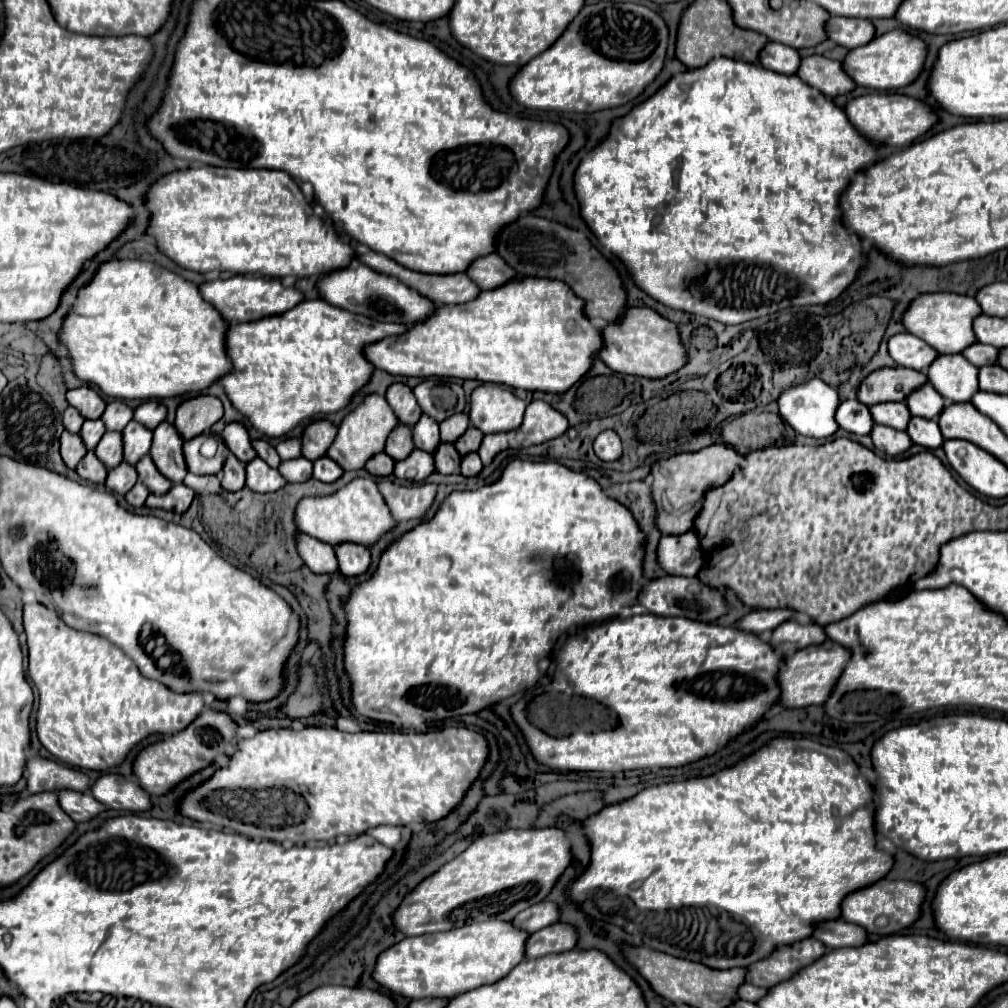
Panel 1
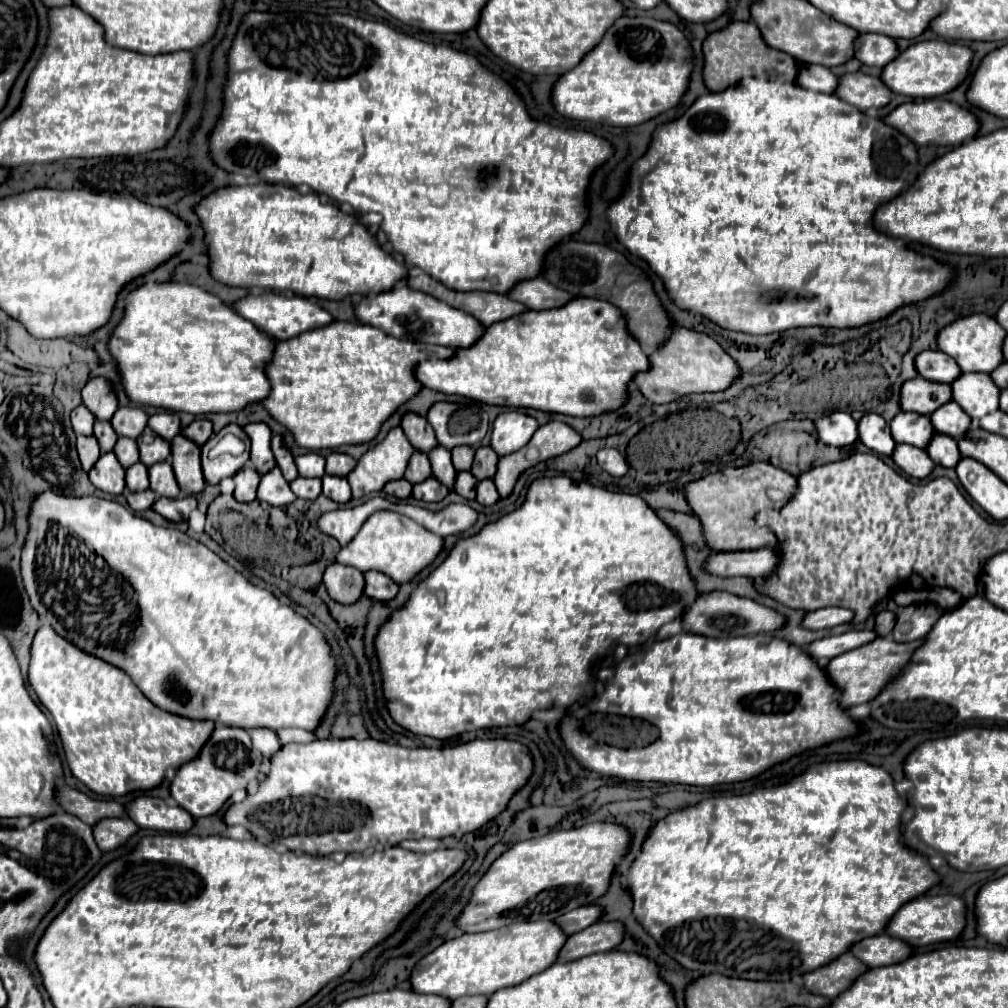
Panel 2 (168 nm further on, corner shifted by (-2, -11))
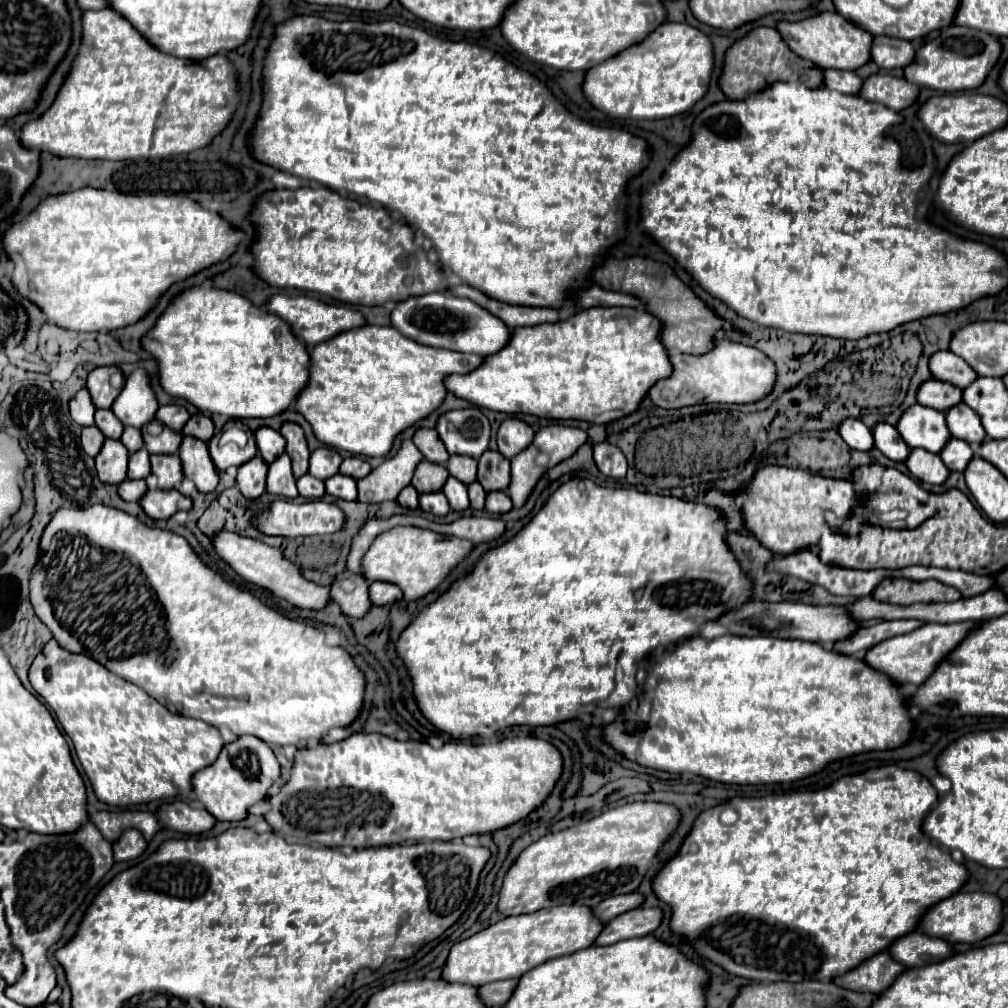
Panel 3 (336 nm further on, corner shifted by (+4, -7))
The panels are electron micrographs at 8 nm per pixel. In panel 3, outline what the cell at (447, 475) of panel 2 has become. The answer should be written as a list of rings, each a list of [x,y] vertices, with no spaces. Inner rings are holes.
[[[450,477],[442,491],[444,491],[444,495],[446,495],[446,499],[454,511],[466,511],[470,507],[468,487],[464,483],[458,483],[458,479]]]

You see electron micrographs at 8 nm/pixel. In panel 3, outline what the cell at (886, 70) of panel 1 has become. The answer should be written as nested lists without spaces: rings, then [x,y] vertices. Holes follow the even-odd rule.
[[[950,25],[934,41],[918,49],[916,61],[904,69],[904,77],[920,87],[950,91],[950,93],[978,89],[986,81],[992,67],[998,63],[1000,53],[1002,53],[1002,43],[998,41],[998,37],[986,31]]]

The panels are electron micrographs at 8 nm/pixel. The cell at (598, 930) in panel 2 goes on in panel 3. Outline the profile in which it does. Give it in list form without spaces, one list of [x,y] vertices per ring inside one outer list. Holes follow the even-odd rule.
[[[640,907],[628,913],[618,915],[616,919],[608,921],[600,937],[596,939],[596,945],[612,945],[622,939],[632,939],[632,937],[644,937],[652,931],[656,931],[662,923],[662,909],[658,907]]]

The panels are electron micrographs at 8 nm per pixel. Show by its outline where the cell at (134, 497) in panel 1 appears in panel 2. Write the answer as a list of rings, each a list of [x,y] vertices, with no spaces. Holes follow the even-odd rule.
[[[146,489],[146,491],[140,491],[140,493],[128,493],[128,505],[134,509],[134,511],[146,511],[152,507],[152,503],[156,501],[156,495],[154,491]]]

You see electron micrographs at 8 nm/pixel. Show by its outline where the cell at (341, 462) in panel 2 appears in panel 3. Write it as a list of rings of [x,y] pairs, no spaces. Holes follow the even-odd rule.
[[[360,457],[344,459],[344,463],[342,463],[342,467],[340,467],[340,473],[342,473],[342,475],[354,477],[354,479],[362,479],[362,477],[366,477],[370,471],[372,471],[372,467],[370,467],[364,459],[360,459]]]

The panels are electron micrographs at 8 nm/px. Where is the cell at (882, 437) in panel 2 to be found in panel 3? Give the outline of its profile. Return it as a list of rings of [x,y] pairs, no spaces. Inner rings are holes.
[[[878,423],[874,429],[872,429],[872,435],[874,435],[874,441],[876,441],[876,447],[892,461],[906,461],[908,455],[910,455],[910,447],[902,441],[900,433],[896,427],[888,425],[888,423]]]

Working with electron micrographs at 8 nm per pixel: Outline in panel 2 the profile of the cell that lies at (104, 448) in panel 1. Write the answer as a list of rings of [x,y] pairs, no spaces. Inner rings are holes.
[[[120,437],[114,445],[114,455],[116,459],[120,461],[120,465],[124,469],[132,467],[134,463],[138,463],[138,447],[136,447],[136,441],[134,439],[124,439]]]

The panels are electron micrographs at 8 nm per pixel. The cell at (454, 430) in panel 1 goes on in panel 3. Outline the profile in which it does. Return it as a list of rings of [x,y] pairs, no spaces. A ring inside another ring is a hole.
[[[452,455],[448,459],[446,469],[450,471],[450,475],[454,475],[458,481],[462,481],[464,485],[470,485],[476,481],[476,461],[464,455]]]

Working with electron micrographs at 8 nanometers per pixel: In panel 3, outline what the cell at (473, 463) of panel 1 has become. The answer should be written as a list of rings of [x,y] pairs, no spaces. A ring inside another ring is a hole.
[[[496,491],[496,493],[488,493],[486,497],[486,511],[494,513],[494,515],[502,515],[502,513],[508,513],[512,511],[512,499],[508,493],[504,491]]]

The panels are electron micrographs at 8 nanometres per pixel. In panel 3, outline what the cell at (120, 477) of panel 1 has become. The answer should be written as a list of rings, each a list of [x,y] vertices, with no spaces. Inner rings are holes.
[[[140,449],[130,455],[128,463],[128,477],[130,479],[144,479],[150,475],[150,453],[146,449]]]

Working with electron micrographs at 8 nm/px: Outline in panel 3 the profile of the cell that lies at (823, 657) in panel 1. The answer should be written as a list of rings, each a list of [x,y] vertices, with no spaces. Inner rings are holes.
[[[962,621],[962,623],[950,623],[950,625],[924,623],[920,629],[912,633],[886,639],[886,643],[878,643],[876,647],[872,647],[866,653],[866,663],[876,671],[890,675],[900,685],[918,687],[932,675],[932,671],[936,671],[938,663],[946,659],[948,653],[954,651],[962,643],[962,639],[966,639],[966,635],[974,631],[978,625],[980,625],[978,621]]]

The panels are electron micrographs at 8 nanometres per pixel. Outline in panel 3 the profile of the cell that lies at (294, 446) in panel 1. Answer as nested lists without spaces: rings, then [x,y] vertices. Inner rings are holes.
[[[320,447],[310,457],[310,475],[318,477],[318,479],[328,479],[328,477],[338,473],[342,461],[344,459],[336,449]]]

